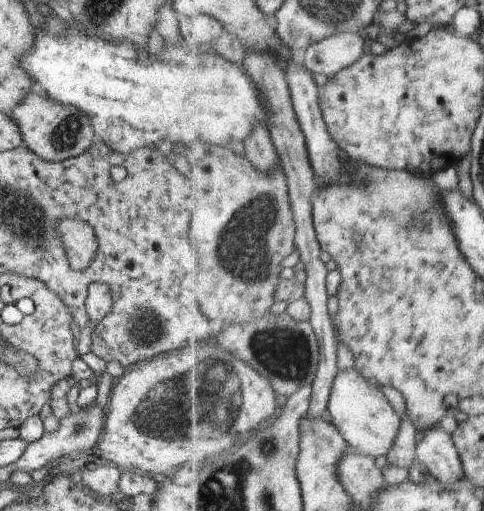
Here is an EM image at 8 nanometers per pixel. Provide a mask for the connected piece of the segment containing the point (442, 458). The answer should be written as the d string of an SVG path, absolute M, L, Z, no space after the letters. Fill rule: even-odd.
M441 427L420 432L416 459L445 489L466 478L454 436Z

